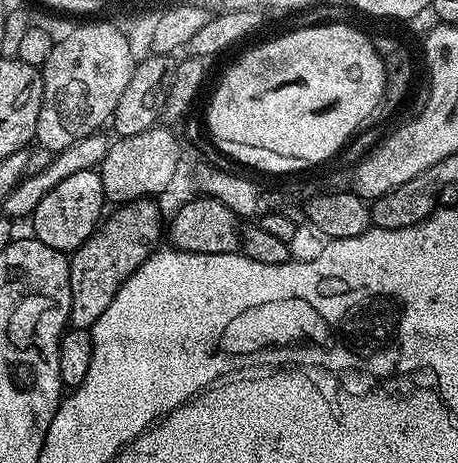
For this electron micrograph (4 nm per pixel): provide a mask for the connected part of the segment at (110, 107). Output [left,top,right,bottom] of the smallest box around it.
[35,19,133,155]

